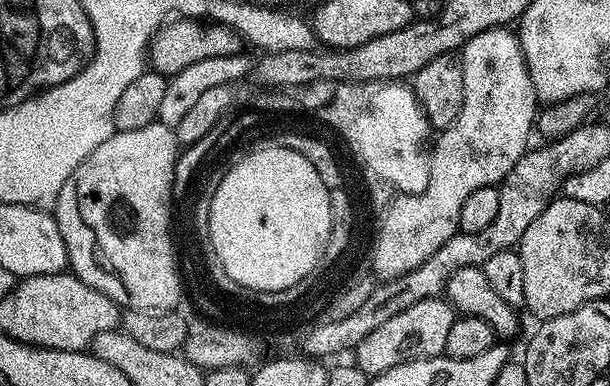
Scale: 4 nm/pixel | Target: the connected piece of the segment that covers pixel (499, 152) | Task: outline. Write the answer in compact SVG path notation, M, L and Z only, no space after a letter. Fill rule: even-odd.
M499 29L479 33L469 45L464 46L462 56L466 63L466 103L452 126L443 130L431 142L427 184L413 192L396 194L391 203L383 232L379 233L378 238L380 250L376 253L375 261L376 286L393 282L413 270L419 270L423 264L427 264L431 256L438 254L460 232L462 207L468 196L473 191L478 191L478 187L486 187L502 178L518 156L516 148L519 147L520 140L524 137L524 128L528 125L530 93L526 88L516 41L507 32Z

